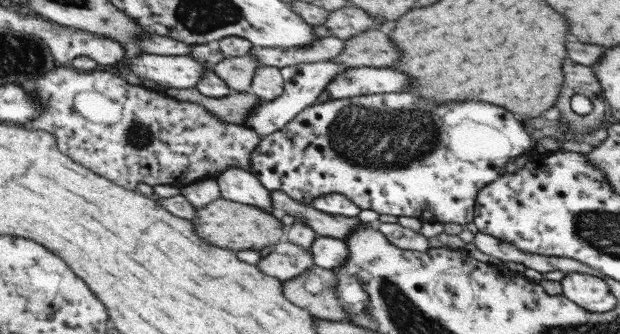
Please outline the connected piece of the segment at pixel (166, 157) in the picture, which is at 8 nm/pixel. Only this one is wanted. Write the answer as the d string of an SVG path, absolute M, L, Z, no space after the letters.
M74 68L52 69L38 77L30 94L41 101L43 110L25 126L30 130L42 130L55 135L60 151L74 161L91 169L115 184L129 190L139 183L155 185L188 186L221 174L226 168L237 167L251 171L249 155L260 143L262 136L243 124L226 123L214 117L197 103L178 101L154 91L133 85L120 76L114 76L103 68L94 71L78 71Z

